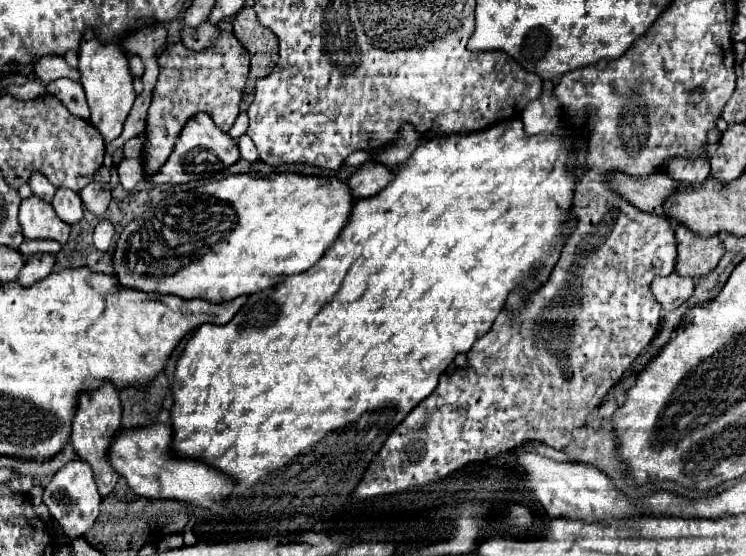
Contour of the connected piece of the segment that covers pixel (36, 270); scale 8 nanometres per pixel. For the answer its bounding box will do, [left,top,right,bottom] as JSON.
[16,255,54,287]

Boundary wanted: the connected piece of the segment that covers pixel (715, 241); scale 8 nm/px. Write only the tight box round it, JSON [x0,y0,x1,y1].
[676,225,724,277]

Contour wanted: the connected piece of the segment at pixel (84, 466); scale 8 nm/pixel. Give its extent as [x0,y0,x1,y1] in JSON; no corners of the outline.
[42,459,102,539]

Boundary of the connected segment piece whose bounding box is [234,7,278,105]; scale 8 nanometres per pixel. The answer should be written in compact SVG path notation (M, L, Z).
M244 7L234 17L234 35L250 53L252 67L250 67L250 77L246 81L244 99L240 103L240 105L250 105L256 81L268 75L278 61L278 37L258 21L252 7Z

